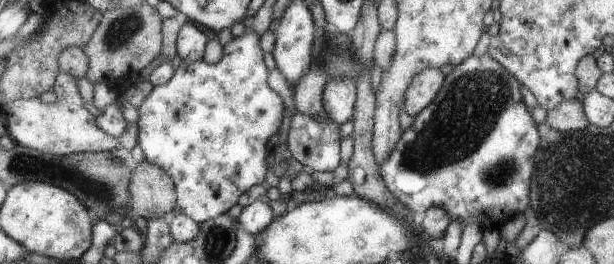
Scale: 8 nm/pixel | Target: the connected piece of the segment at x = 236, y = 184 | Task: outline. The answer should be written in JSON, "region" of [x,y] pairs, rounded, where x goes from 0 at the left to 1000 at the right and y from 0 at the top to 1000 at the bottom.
{"region":[[[401,87],[401,117],[393,140],[381,144],[363,182],[362,220],[353,242],[345,246],[336,239],[331,223],[327,231],[303,231],[298,227],[296,242],[288,258],[280,303],[270,318],[249,330],[244,356],[236,371],[233,390],[226,402],[226,545],[231,561],[238,598],[269,636],[274,659],[285,682],[285,705],[288,708],[288,777],[285,807],[300,807],[319,830],[324,848],[332,837],[352,826],[388,773],[391,742],[397,727],[404,727],[410,705],[417,697],[430,697],[433,682],[433,652],[436,652],[436,583],[438,583],[438,530],[446,504],[453,504],[453,485],[459,477],[459,447],[463,447],[463,379],[456,356],[450,356],[440,326],[436,326],[436,250],[430,235],[430,189],[423,174],[423,136],[407,106]]]}

